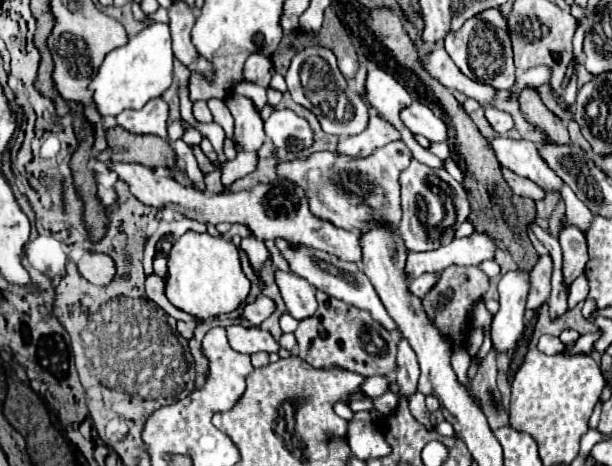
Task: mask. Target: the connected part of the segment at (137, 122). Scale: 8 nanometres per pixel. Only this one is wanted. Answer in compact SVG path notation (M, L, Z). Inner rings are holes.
M153 98L141 110L123 110L117 114L117 124L133 134L153 134L167 138L169 106L163 98Z

